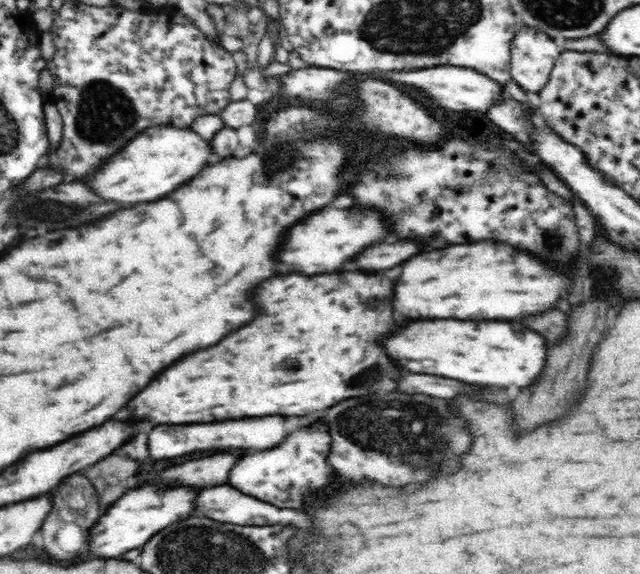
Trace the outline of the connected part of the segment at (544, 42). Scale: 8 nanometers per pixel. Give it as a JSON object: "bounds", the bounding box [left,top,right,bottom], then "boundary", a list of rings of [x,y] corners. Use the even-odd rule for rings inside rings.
{"bounds":[511,26,560,93],"boundary":[[[525,26],[517,28],[511,43],[511,77],[525,92],[539,93],[560,54],[548,34]]]}

